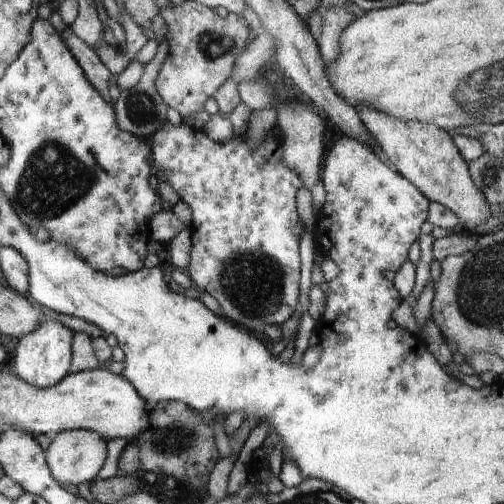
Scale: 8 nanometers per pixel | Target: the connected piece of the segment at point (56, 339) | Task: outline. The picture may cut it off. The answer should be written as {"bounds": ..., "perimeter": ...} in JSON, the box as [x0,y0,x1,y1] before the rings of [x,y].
{"bounds":[12,317,74,388],"perimeter":[[[47,317],[38,329],[20,338],[13,359],[12,373],[22,378],[24,382],[39,388],[50,388],[58,384],[62,378],[68,376],[70,344],[72,344],[74,333],[59,320]]]}

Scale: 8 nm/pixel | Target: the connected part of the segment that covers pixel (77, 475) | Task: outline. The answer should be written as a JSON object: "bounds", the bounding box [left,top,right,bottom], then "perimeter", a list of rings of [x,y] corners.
{"bounds":[45,430,106,489],"perimeter":[[[70,430],[55,434],[54,438],[45,451],[45,459],[49,464],[49,469],[53,478],[60,485],[69,489],[74,489],[75,485],[82,482],[92,482],[98,476],[100,468],[104,466],[104,456],[106,456],[106,442],[98,432],[92,430]]]}

